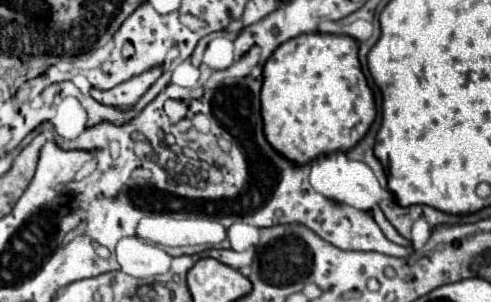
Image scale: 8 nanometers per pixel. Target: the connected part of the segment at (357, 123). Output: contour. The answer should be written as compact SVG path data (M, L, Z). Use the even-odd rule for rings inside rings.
M305 33L283 43L263 67L263 87L261 87L261 117L263 131L269 145L297 167L309 165L311 161L343 151L347 153L355 143L359 143L369 131L375 119L373 91L369 89L361 65L357 59L357 41L345 35L327 33Z

